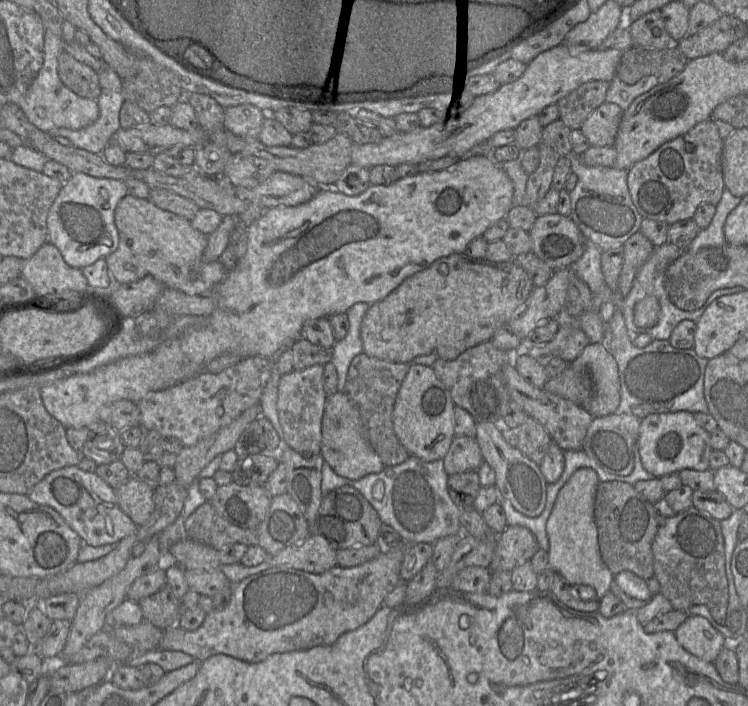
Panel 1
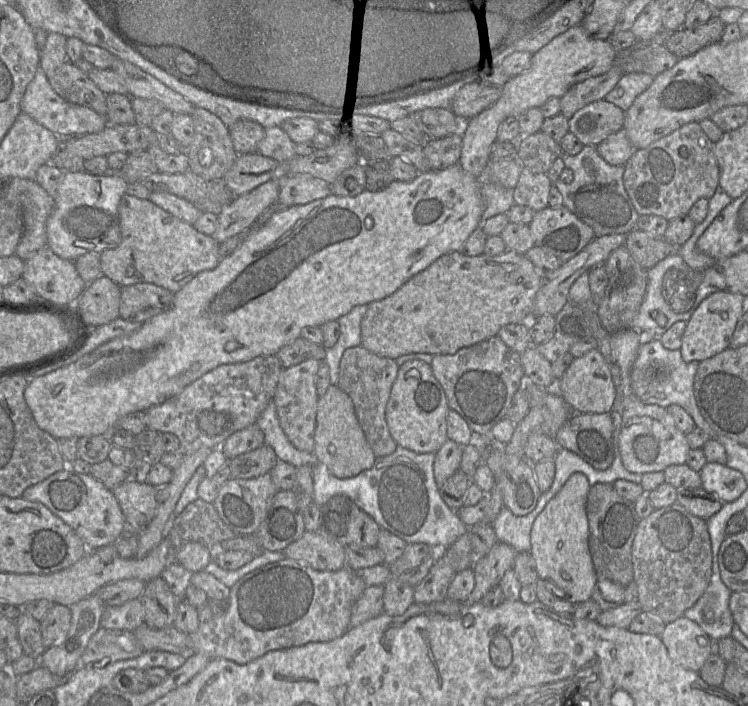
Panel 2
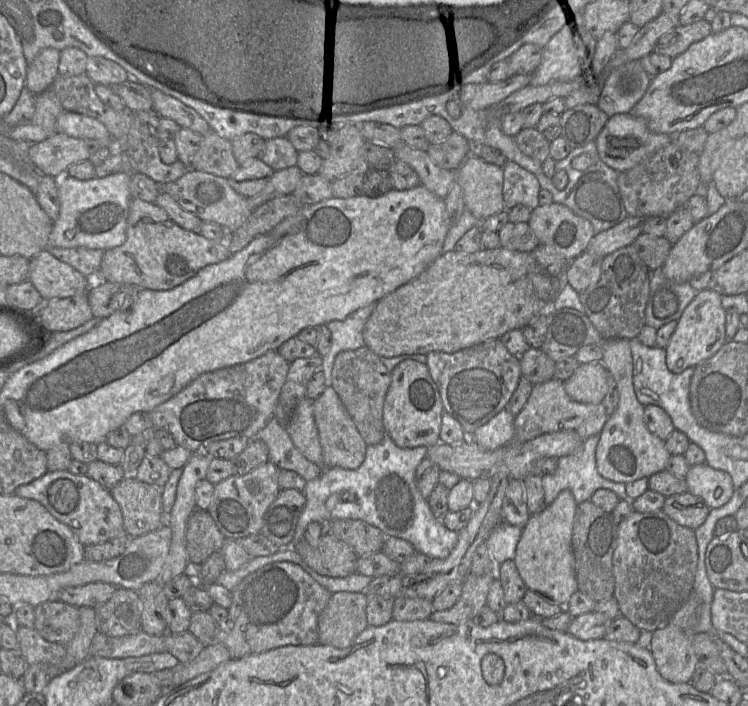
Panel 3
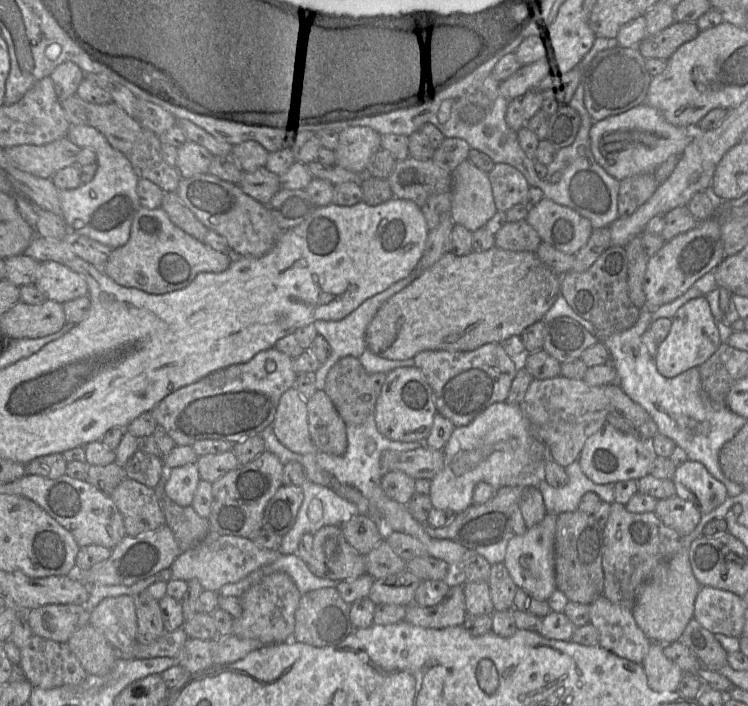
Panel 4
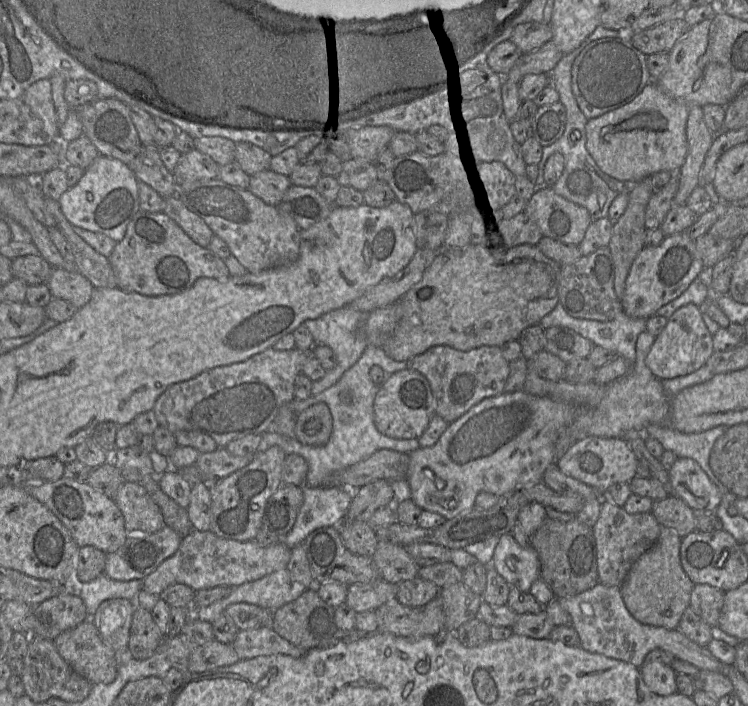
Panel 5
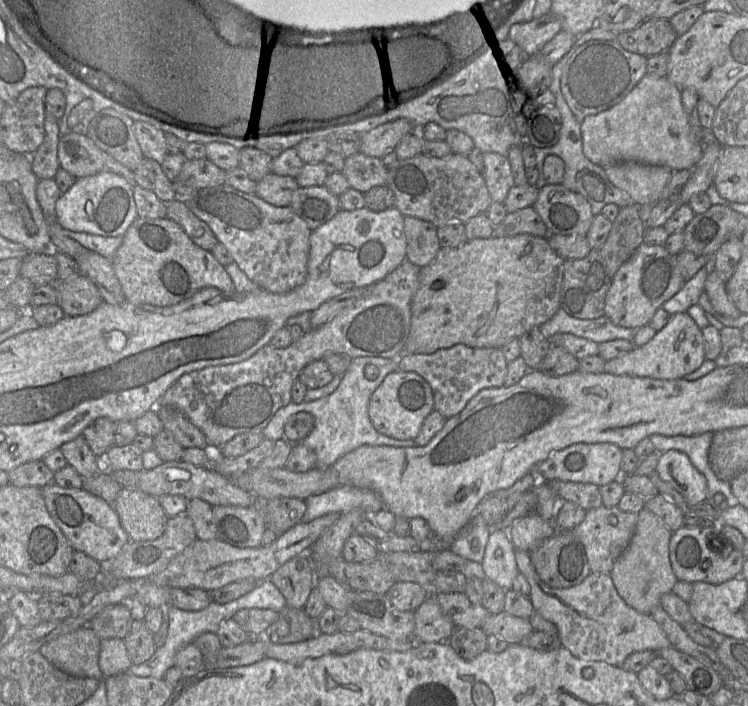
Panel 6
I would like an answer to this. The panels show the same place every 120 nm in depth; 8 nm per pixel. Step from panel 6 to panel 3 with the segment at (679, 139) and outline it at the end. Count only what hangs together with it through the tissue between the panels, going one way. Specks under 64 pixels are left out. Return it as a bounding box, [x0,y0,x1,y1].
[595,113,673,173]

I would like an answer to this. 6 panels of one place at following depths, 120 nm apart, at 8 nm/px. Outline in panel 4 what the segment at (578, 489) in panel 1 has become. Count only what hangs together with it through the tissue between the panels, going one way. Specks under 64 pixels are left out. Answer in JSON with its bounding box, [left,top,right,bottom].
[503,513,557,601]

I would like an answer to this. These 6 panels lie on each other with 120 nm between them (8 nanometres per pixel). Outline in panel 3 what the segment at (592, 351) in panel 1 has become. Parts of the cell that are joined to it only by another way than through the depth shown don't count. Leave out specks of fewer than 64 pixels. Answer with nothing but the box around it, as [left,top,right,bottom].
[564,362,609,404]

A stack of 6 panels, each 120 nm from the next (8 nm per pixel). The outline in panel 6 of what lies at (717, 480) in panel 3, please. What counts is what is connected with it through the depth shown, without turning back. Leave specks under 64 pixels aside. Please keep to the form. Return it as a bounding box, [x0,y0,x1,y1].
[655,450,707,504]

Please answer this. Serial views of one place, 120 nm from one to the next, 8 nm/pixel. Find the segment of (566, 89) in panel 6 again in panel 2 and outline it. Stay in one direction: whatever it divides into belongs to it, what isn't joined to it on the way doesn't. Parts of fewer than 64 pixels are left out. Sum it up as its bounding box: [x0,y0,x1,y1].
[603,73,654,112]

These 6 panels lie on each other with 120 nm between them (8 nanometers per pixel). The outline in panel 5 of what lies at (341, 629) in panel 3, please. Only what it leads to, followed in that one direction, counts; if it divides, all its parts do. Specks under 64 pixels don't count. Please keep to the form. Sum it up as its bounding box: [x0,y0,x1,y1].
[270,589,339,651]

